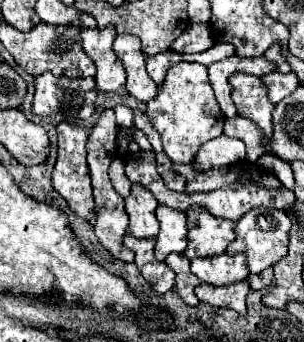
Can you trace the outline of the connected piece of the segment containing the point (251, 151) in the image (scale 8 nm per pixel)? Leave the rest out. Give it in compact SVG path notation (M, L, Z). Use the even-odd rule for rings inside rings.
M241 116L229 118L225 122L225 132L223 134L231 136L231 138L239 138L239 140L245 142L249 162L257 162L257 158L261 154L271 152L269 146L265 146L265 150L261 150L261 130L257 130L255 122L249 122L249 118L241 118Z

